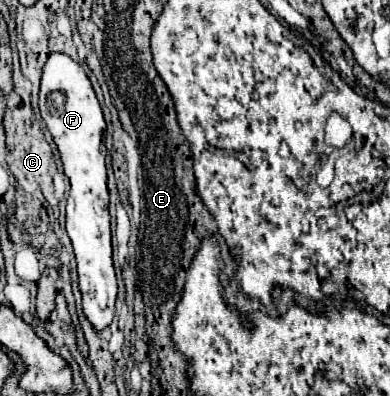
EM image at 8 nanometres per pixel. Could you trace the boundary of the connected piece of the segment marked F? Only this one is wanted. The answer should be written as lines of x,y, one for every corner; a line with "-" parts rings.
51,53
43,77
41,77
41,91
39,91
39,107
41,117
47,129
53,135
53,141
61,153
65,175
71,181
71,193
67,199
67,233
73,243
73,251
77,257
77,271
79,271
79,289
83,293
83,311
87,319
95,325
95,329
103,329
111,323
115,313
115,299
117,299
117,277
111,259
111,215
107,211
109,205
109,189
107,189
107,169
105,169
105,147
103,147
103,133
105,133
105,119
93,85
83,71
83,67
65,53

